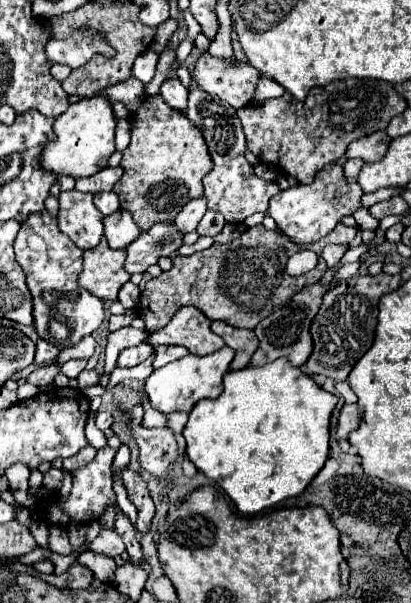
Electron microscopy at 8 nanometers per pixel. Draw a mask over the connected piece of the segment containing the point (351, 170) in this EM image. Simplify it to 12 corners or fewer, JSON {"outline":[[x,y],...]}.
{"outline":[[348,159],[344,163],[344,175],[348,183],[358,181],[364,161]]}

